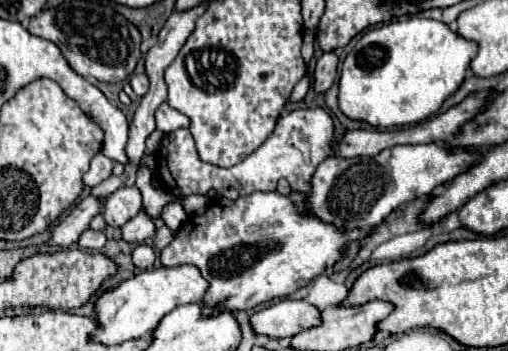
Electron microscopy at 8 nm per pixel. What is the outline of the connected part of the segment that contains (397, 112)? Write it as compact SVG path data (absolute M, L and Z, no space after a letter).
M409 18L365 32L347 54L339 80L339 110L377 128L409 126L437 114L443 100L463 82L477 44L461 38L447 24Z

